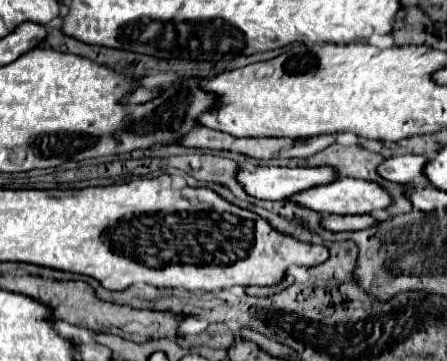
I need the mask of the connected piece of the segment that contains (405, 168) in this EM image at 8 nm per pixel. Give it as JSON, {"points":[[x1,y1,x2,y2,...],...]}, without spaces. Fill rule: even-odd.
{"points":[[396,156,396,158,386,158,378,166,378,174,386,180,392,182,402,182,410,184,418,178,424,178,424,168,426,168,428,158,426,156]]}

